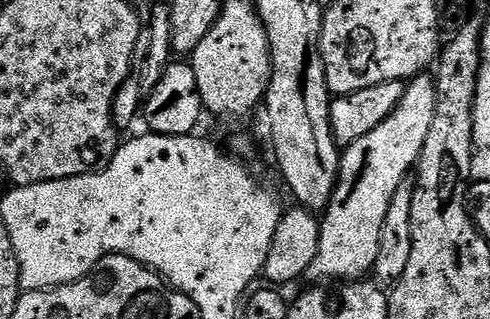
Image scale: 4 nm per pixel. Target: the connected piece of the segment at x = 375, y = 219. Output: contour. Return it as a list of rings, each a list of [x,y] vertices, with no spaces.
[[[429,73],[409,79],[405,88],[400,104],[396,104],[392,116],[388,116],[384,124],[372,128],[368,136],[341,151],[338,183],[320,218],[320,248],[310,265],[308,278],[314,281],[311,283],[345,284],[365,279],[373,271],[388,204],[392,204],[392,196],[396,196],[402,181],[417,167],[424,140],[428,140],[428,128],[432,128],[432,116],[436,116],[438,88]]]

